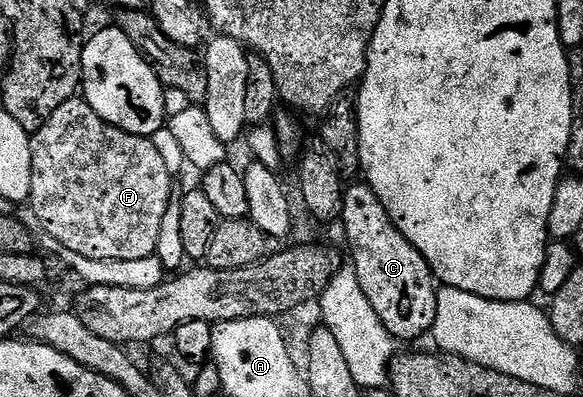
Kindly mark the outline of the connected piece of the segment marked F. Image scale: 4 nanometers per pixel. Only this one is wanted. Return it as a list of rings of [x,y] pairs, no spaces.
[[[77,96],[66,100],[46,124],[42,124],[40,130],[31,135],[32,158],[33,158],[33,180],[30,182],[30,194],[28,202],[34,215],[41,222],[41,231],[49,233],[54,240],[58,240],[62,247],[70,249],[71,252],[78,252],[79,255],[90,257],[91,260],[141,260],[142,257],[155,255],[158,248],[158,231],[162,228],[162,220],[166,217],[166,208],[174,201],[172,194],[172,182],[174,175],[166,172],[166,164],[162,161],[162,155],[154,148],[151,138],[143,138],[130,132],[122,132],[122,128],[114,128],[90,104],[84,101],[83,97]]]

